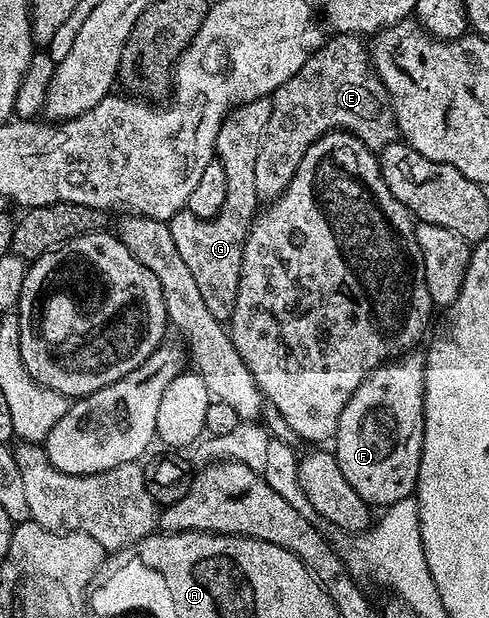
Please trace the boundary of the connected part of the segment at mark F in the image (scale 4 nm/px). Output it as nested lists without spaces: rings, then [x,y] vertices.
[[[410,350],[405,355],[397,357],[396,360],[390,360],[388,364],[380,364],[361,383],[359,390],[355,390],[355,394],[351,394],[347,406],[343,406],[343,414],[339,414],[339,426],[335,437],[335,445],[337,444],[335,455],[339,462],[339,470],[343,470],[343,478],[347,478],[347,482],[351,482],[351,486],[355,489],[355,494],[359,494],[359,498],[363,498],[370,506],[394,504],[403,498],[414,495],[417,490],[417,475],[419,474],[419,462],[421,461],[421,451],[423,450],[422,428],[425,427],[425,352],[417,351]]]

